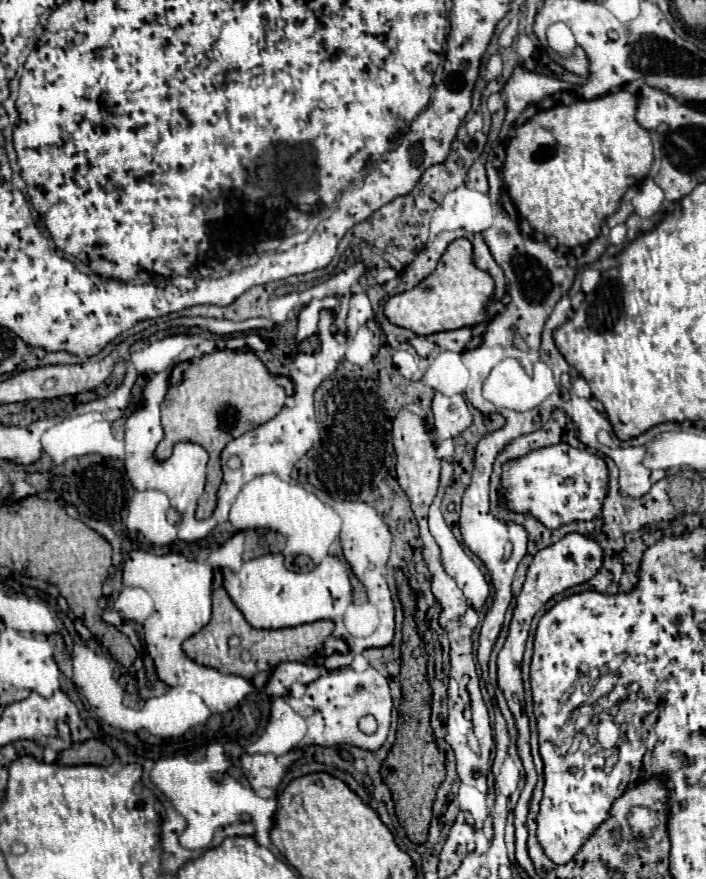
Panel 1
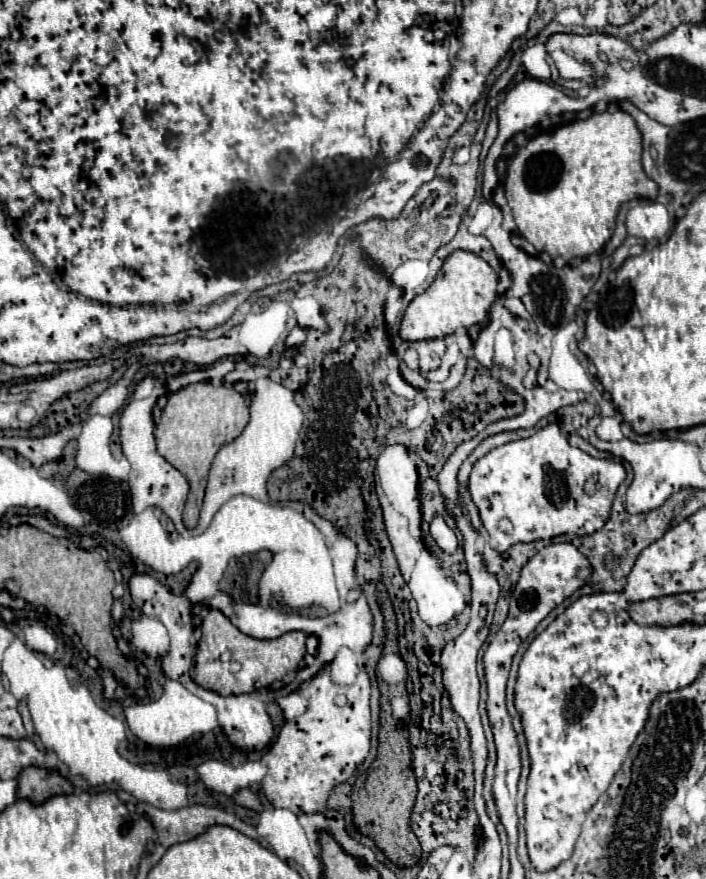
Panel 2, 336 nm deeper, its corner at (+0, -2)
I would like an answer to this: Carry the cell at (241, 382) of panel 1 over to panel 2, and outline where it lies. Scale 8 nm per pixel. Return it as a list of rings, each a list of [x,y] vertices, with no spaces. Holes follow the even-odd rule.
[[[198,382],[168,396],[168,404],[162,412],[162,422],[160,426],[156,426],[154,436],[156,436],[156,446],[162,458],[166,458],[166,462],[170,462],[176,470],[180,470],[190,484],[190,494],[182,514],[184,526],[188,530],[198,524],[198,512],[204,498],[206,478],[208,478],[208,470],[216,452],[226,442],[232,440],[234,426],[238,436],[242,426],[248,424],[248,418],[250,418],[248,404],[246,404],[248,394],[247,382],[221,383],[218,386],[212,386],[210,382]],[[232,416],[236,416],[236,424],[232,422]]]

